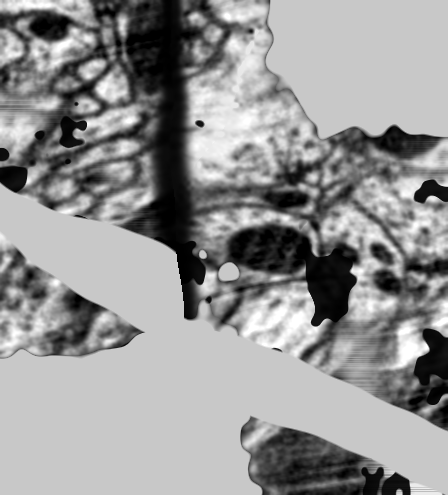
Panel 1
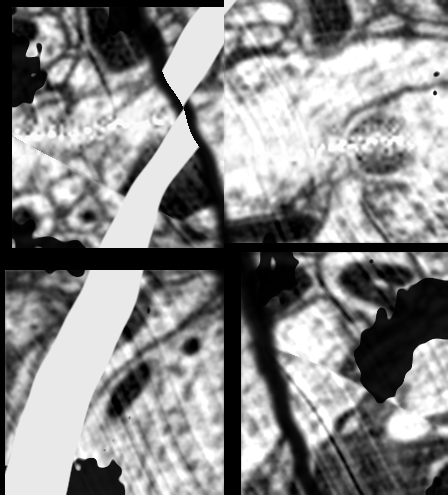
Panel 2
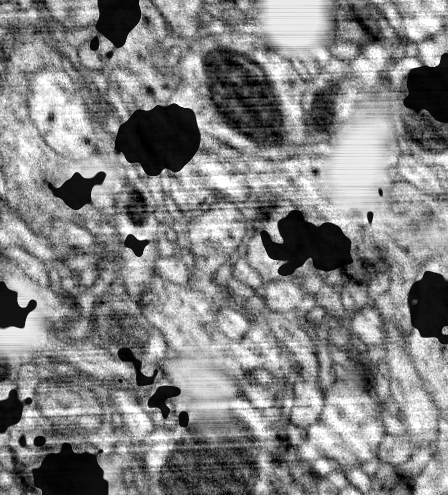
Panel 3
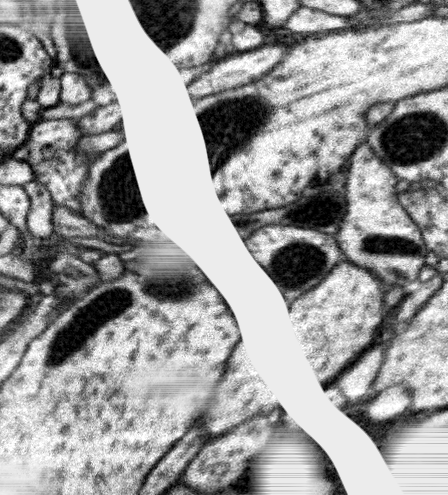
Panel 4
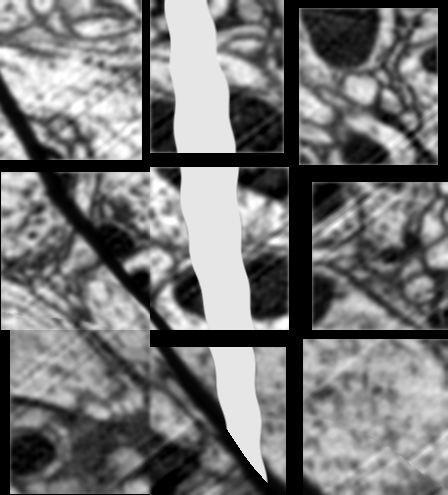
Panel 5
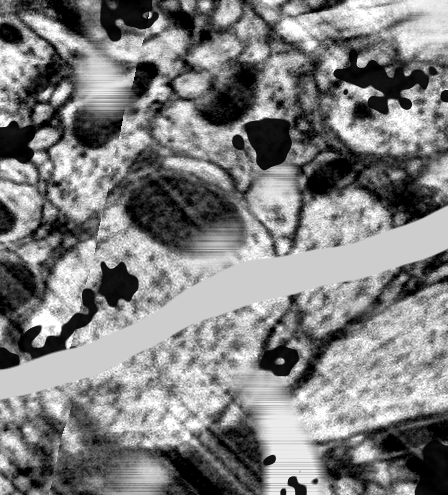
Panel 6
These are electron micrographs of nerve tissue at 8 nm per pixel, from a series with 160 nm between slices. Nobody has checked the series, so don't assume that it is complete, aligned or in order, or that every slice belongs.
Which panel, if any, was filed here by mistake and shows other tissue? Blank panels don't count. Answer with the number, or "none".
3

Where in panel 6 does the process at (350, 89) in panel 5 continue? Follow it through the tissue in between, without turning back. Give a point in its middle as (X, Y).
(129, 49)

